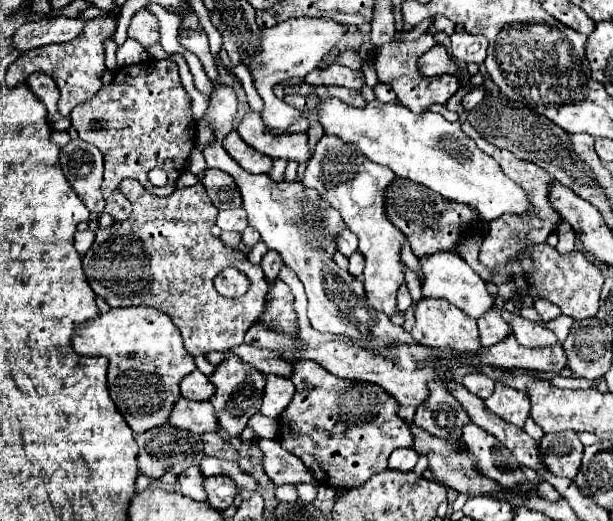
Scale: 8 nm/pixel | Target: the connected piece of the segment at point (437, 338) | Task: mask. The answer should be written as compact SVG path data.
M422 297L422 299L412 307L412 311L414 311L414 317L416 317L416 323L414 323L414 327L412 327L412 337L414 337L420 345L438 347L438 349L452 347L452 349L456 349L456 351L476 351L476 349L480 347L476 319L464 315L464 311L460 311L458 307L452 307L452 303L448 303L446 299Z

